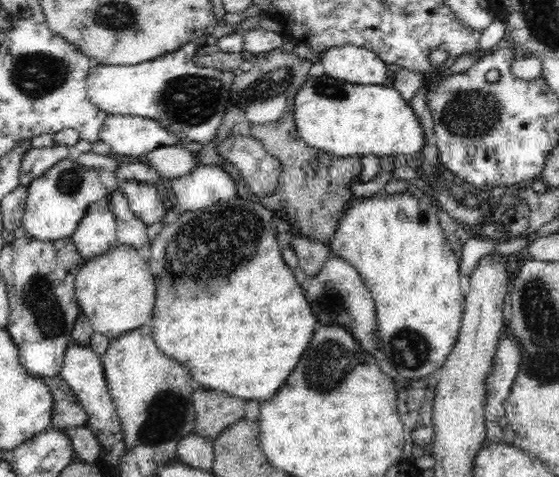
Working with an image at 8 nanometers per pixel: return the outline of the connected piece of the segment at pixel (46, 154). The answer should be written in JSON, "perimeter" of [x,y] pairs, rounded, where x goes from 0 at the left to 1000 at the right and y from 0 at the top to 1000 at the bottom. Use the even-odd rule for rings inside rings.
{"perimeter":[[[100,304],[89,310],[55,310],[45,319],[41,340],[36,348],[38,388],[48,390],[64,373],[73,369],[82,356],[88,356],[106,335],[116,335],[123,329],[123,308],[116,304]]]}

